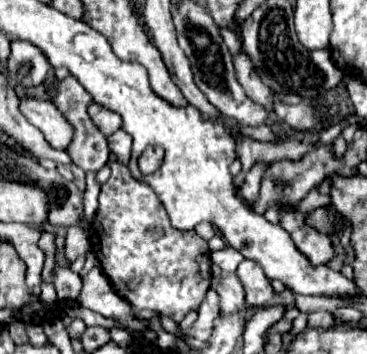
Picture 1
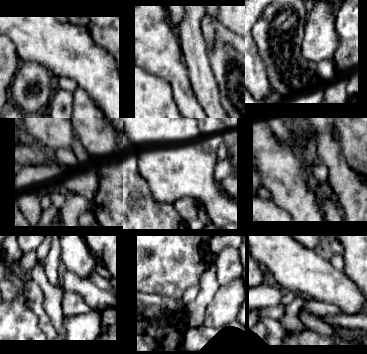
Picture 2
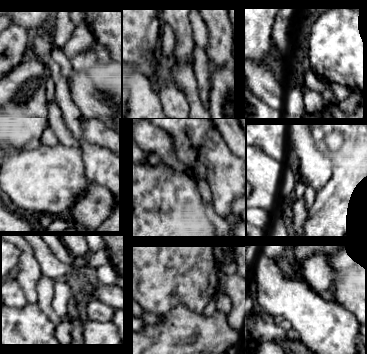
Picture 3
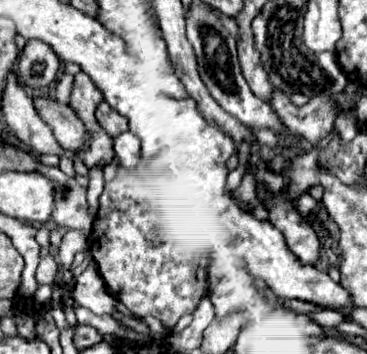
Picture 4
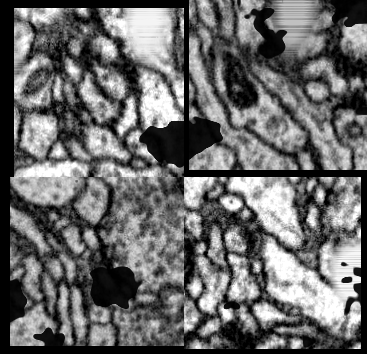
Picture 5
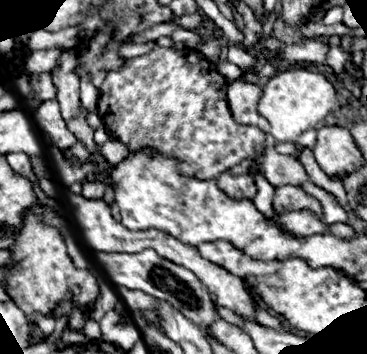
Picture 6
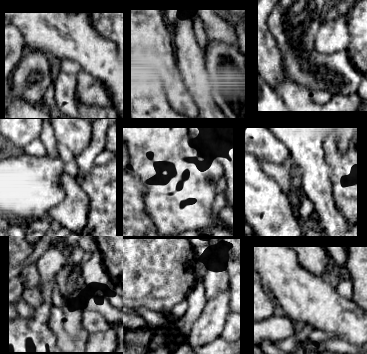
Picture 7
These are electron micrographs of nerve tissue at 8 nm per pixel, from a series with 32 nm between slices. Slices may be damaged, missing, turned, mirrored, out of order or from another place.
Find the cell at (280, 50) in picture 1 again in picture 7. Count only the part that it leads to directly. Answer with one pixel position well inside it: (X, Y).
(294, 23)

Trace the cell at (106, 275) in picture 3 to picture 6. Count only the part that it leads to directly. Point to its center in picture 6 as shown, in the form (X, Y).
(192, 41)

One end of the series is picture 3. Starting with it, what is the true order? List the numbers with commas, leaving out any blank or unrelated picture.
3, 5, 6, 7, 2, 4, 1

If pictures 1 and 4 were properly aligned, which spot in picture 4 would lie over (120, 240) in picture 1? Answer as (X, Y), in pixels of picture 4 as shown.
(118, 243)

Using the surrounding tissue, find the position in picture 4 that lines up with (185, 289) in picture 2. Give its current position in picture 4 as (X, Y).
(181, 313)

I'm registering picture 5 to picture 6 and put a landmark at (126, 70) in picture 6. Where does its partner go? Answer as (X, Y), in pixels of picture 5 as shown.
(171, 287)

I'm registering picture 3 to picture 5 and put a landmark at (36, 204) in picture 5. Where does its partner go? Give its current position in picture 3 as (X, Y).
(28, 209)

